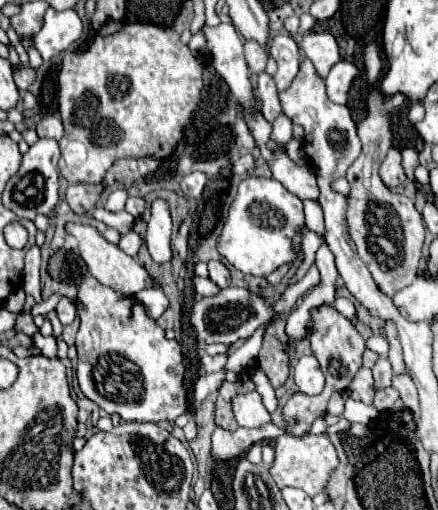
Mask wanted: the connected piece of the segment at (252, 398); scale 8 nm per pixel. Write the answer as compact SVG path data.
M256 391L234 397L233 414L235 414L239 426L259 428L259 426L269 424L269 422L267 422L267 420L269 420L267 408L263 406L263 400Z

